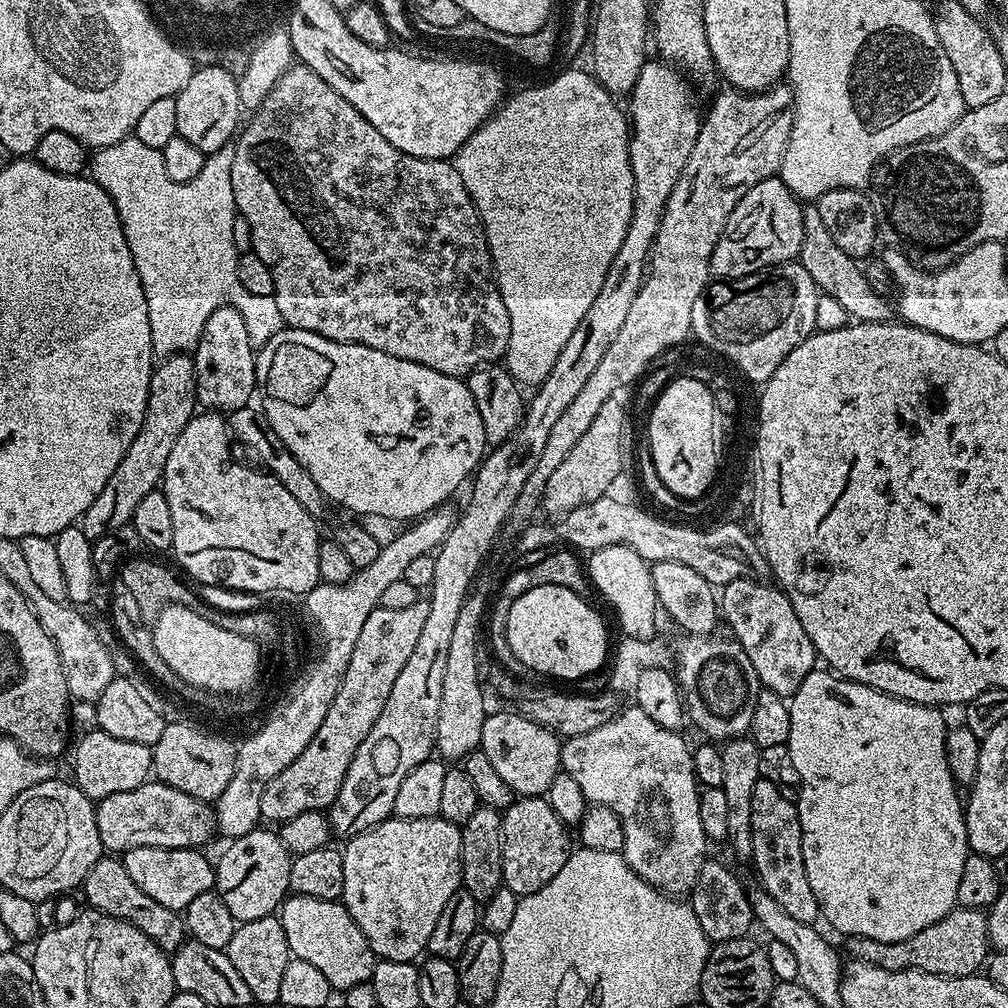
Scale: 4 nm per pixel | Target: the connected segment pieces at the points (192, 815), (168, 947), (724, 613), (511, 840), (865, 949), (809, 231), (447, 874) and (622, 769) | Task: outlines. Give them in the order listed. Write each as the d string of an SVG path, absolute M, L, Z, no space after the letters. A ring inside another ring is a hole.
M145 782L134 790L110 794L102 798L95 809L102 846L112 854L123 854L142 846L199 849L218 828L218 816L211 803L159 782Z
M105 854L86 874L82 885L82 893L88 899L89 909L104 912L107 916L113 916L115 920L125 920L126 923L134 925L146 938L150 938L162 951L173 954L186 940L186 929L183 915L170 906L162 906L162 902L154 902L130 874L126 874L123 859L112 854Z
M742 579L721 587L719 615L724 624L732 627L731 635L746 650L761 685L774 694L790 698L817 667L818 657L814 642L802 630L802 622L798 622L798 614L794 614L794 606L784 589L769 584L759 579Z
M521 796L513 799L513 804L502 812L502 870L504 871L503 885L514 891L515 888L532 888L535 892L542 890L562 866L566 866L570 855L568 848L569 829L554 814L544 796Z
M955 907L934 926L910 934L902 942L878 942L865 936L849 936L843 951L853 960L878 966L882 970L918 970L935 976L975 976L985 967L990 956L988 918L981 909Z
M814 206L805 207L804 210L804 233L798 262L804 267L806 274L814 278L817 289L823 295L838 298L838 302L842 302L842 310L846 310L853 321L882 324L893 319L894 308L893 305L892 308L888 305L889 297L874 291L870 282L866 282L863 267L858 263L857 257L846 254L846 250L841 250L834 243L834 237L822 222L822 214L818 214Z
M440 816L402 820L389 818L362 834L351 837L342 851L342 894L339 899L366 934L372 952L381 960L416 962L425 955L430 934L442 914L442 906L461 888L460 828Z
M629 706L628 709L617 711L615 716L610 717L606 722L602 722L602 726L598 726L594 730L590 730L586 734L578 734L577 736L567 737L560 745L560 766L565 772L569 772L574 778L574 782L578 782L578 786L582 786L582 794L593 805L604 805L617 815L622 826L622 834L624 835L624 846L622 855L624 861L638 873L647 884L653 884L654 887L662 892L669 894L688 894L691 893L694 882L698 878L698 870L702 870L704 861L709 855L708 847L710 841L708 835L702 830L702 818L698 818L698 798L700 792L694 774L694 766L692 765L692 748L683 740L680 732L671 732L662 726L658 726L658 722L653 722L649 716L642 714L642 710L635 706ZM636 788L645 788L648 792L680 792L682 801L679 804L634 804L638 798Z

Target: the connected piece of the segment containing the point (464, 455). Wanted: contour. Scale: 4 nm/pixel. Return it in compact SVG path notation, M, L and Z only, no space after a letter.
M283 331L275 332L270 338L270 342L263 345L259 349L256 358L256 387L258 389L258 396L261 396L261 400L258 401L259 407L264 411L264 418L267 427L270 429L271 435L281 441L284 444L286 450L290 452L309 471L309 476L318 484L322 494L327 496L328 500L333 505L341 504L344 508L349 508L352 512L357 512L360 516L381 516L384 520L408 520L404 522L412 522L422 516L427 516L429 512L433 512L434 509L441 507L445 503L444 500L447 496L452 496L460 488L460 483L464 479L467 481L469 477L475 473L476 469L480 467L480 461L486 452L486 441L484 439L484 427L482 426L482 418L480 417L480 406L475 396L473 389L469 388L467 383L459 376L446 376L436 370L430 370L426 366L422 366L416 362L410 362L409 360L399 360L394 358L390 354L386 354L380 350L374 350L373 348L367 348L364 344L340 344L337 340L327 340L321 336L316 336L312 332L300 332L299 334L288 334L292 336L284 336Z

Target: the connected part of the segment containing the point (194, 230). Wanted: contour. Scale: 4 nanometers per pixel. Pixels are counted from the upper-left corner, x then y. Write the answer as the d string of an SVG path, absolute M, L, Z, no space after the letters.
M134 134L105 148L95 149L94 155L91 157L91 179L95 180L97 186L104 190L108 197L112 199L120 224L124 227L124 237L130 246L130 254L134 258L134 266L138 270L138 278L142 282L142 290L146 294L146 310L150 318L150 342L152 343L153 353L157 357L163 358L191 353L198 341L200 341L200 335L210 318L210 314L214 314L214 310L231 305L232 295L240 285L236 277L236 261L238 259L238 251L236 252L236 220L238 224L238 213L236 203L234 202L234 190L230 182L230 170L234 166L235 149L235 143L229 142L226 146L219 148L217 152L211 153L205 159L202 166L202 174L198 174L198 178L194 178L192 182L186 182L185 184L170 182L170 178L166 178L166 166L162 166L160 149L154 146L145 146L143 142L138 142L138 138Z

